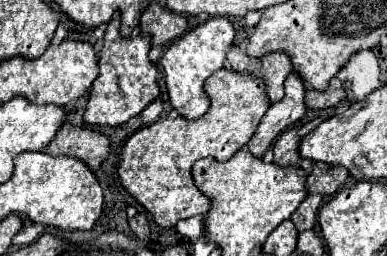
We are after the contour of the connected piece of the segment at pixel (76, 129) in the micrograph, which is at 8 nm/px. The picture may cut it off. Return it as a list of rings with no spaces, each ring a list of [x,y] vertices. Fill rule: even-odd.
[[[64,124],[56,138],[50,142],[48,154],[66,154],[80,158],[90,166],[90,170],[98,170],[100,164],[110,154],[110,138],[98,130],[86,128],[86,126],[72,126]]]

